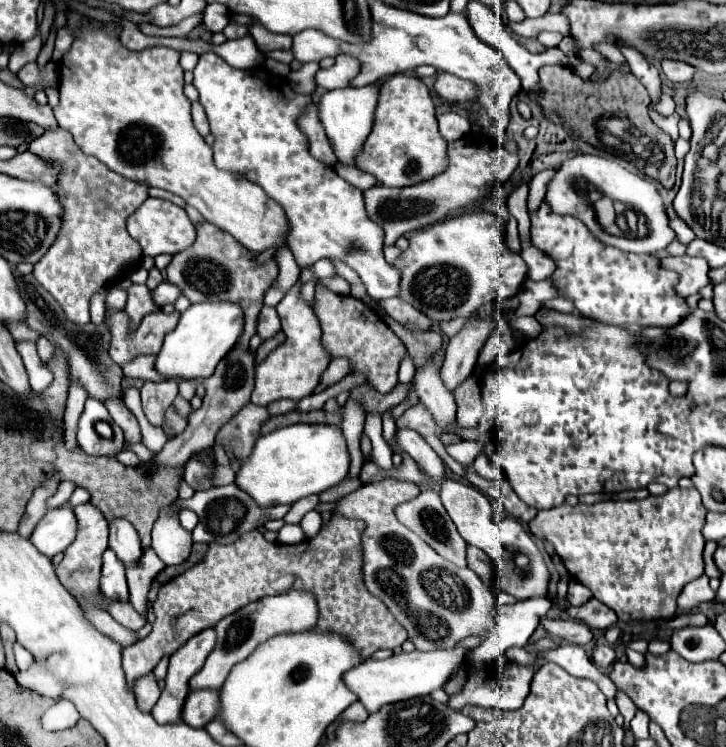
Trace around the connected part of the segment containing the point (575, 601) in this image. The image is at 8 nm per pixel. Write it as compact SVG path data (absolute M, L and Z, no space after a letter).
M569 580L569 588L567 588L567 602L571 606L581 606L585 602L589 602L593 598L593 594L589 592L589 588L585 588L583 584L579 584L577 580Z

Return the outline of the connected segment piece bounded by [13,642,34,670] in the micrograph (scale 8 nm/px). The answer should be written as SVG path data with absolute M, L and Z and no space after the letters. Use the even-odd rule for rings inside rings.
M17 642L14 644L13 649L14 649L15 661L16 664L18 664L19 669L27 670L30 664L32 664L34 661L33 656Z

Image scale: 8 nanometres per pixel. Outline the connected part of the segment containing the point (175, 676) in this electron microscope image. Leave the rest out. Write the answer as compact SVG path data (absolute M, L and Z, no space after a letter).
M207 628L205 632L193 636L169 658L165 688L161 692L161 698L151 710L151 716L155 718L157 724L169 724L181 720L181 708L185 696L189 694L189 678L199 672L207 654L213 650L213 644L215 644L215 632L213 628Z

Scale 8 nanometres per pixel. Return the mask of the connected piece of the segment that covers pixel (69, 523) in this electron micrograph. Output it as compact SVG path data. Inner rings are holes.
M69 506L49 510L41 522L35 526L33 534L29 536L31 544L45 556L55 556L63 552L75 538L77 520Z

